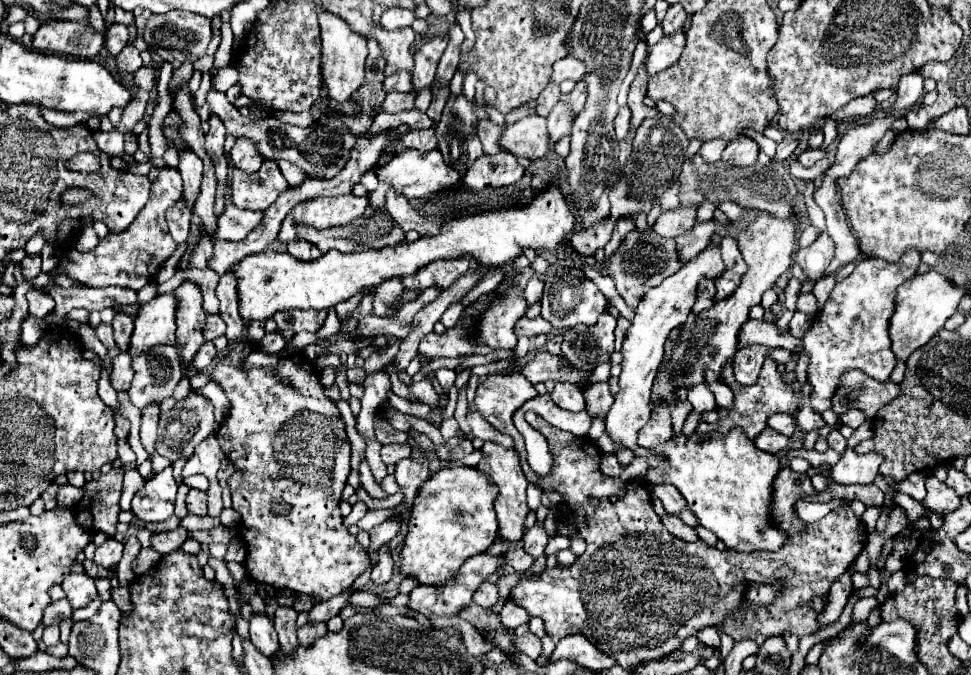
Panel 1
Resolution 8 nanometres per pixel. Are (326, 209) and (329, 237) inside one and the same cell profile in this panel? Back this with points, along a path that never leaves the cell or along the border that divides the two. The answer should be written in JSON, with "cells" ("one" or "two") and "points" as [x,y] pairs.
{"cells":"two","points":[[297,239],[296,224],[307,224],[317,229],[345,226],[346,224],[351,224],[352,220],[355,220],[357,217],[363,216],[366,208]]}

